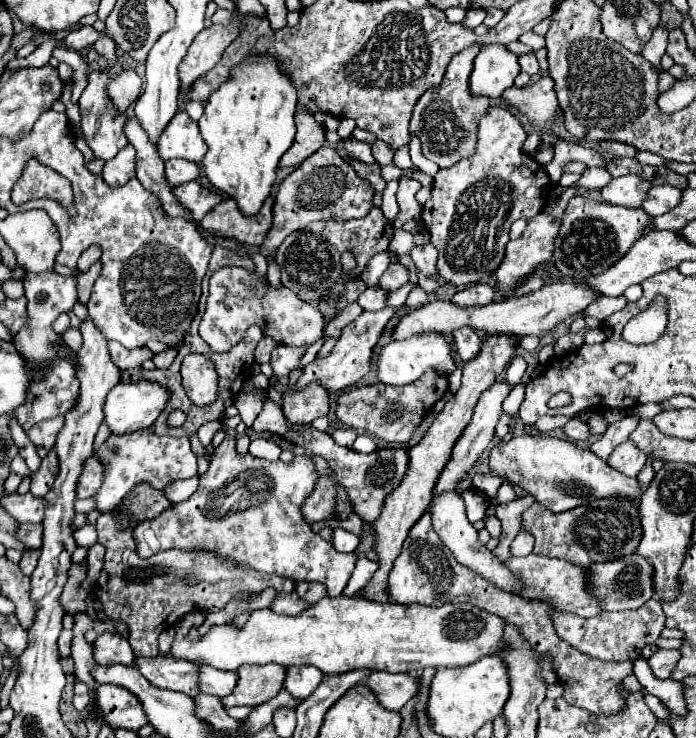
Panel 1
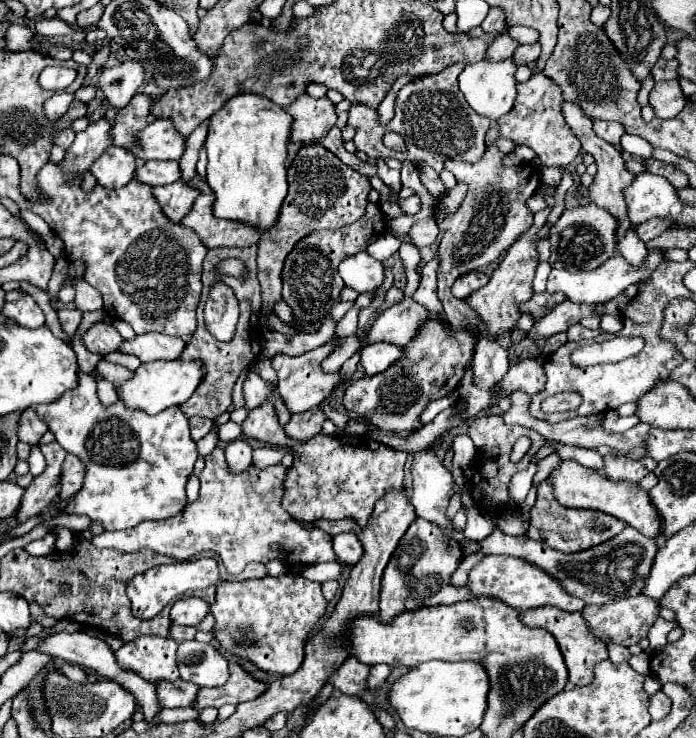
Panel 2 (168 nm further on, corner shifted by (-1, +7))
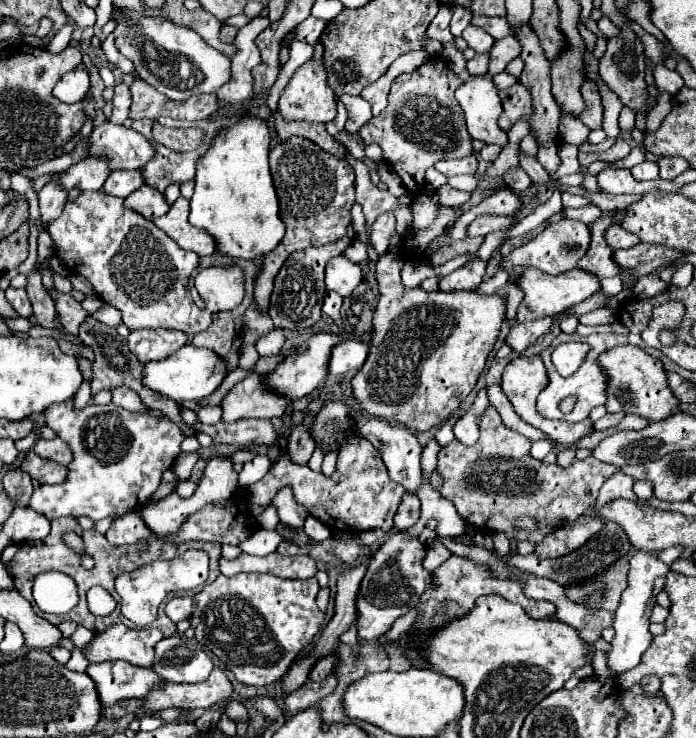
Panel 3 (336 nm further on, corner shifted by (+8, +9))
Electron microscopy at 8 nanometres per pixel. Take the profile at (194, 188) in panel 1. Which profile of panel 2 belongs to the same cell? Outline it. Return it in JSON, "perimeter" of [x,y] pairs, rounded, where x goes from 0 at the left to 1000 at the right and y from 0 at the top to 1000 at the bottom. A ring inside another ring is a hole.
{"perimeter":[[[263,247],[220,255],[223,271],[228,274],[234,290],[246,301],[257,301],[257,295],[263,295],[274,285],[274,274],[280,274],[280,260],[283,260],[280,255]]]}

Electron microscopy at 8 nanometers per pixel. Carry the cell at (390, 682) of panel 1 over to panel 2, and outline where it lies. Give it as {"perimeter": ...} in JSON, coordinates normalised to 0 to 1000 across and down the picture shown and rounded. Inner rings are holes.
{"perimeter":[[[501,889],[470,924],[490,940],[510,943],[527,930],[527,913],[530,913],[530,902],[516,897],[510,889]]]}

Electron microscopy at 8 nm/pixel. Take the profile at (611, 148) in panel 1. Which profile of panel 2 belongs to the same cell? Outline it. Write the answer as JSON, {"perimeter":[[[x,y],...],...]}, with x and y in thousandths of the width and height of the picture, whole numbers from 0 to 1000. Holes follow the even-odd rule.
{"perimeter":[[[855,163],[855,179],[878,195],[886,195],[892,190],[892,184],[898,182],[895,171],[889,171],[886,165],[869,165],[869,163]]]}

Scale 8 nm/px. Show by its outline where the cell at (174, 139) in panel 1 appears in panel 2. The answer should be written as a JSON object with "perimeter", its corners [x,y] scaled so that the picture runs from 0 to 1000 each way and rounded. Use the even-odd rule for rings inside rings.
{"perimeter":[[[223,163],[194,182],[194,192],[182,201],[197,220],[211,217],[257,217],[266,206],[266,187],[240,163]]]}

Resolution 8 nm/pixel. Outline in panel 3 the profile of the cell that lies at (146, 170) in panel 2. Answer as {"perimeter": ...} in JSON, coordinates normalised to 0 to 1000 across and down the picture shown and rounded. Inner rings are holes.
{"perimeter":[[[193,230],[193,233],[161,233],[147,255],[147,260],[161,263],[161,266],[172,266],[181,268],[187,260],[198,257],[201,252],[207,252],[204,244],[204,230]]]}

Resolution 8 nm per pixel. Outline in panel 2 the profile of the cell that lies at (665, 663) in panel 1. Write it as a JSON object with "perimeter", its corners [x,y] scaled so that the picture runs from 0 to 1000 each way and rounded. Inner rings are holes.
{"perimeter":[[[944,837],[941,840],[941,846],[935,848],[935,854],[932,854],[932,870],[935,870],[935,875],[932,875],[932,881],[941,886],[941,883],[947,883],[947,881],[953,881],[953,875],[958,873],[958,859],[961,859],[961,854],[967,854],[973,848],[973,843],[961,843],[961,840],[955,840],[955,837]]]}

